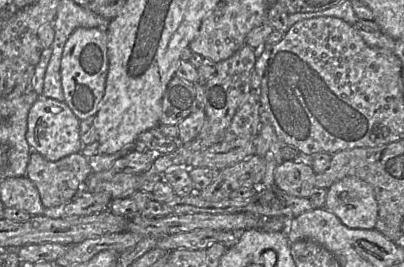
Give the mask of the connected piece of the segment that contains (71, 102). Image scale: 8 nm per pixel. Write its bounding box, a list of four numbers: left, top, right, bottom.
[60,28,109,121]

